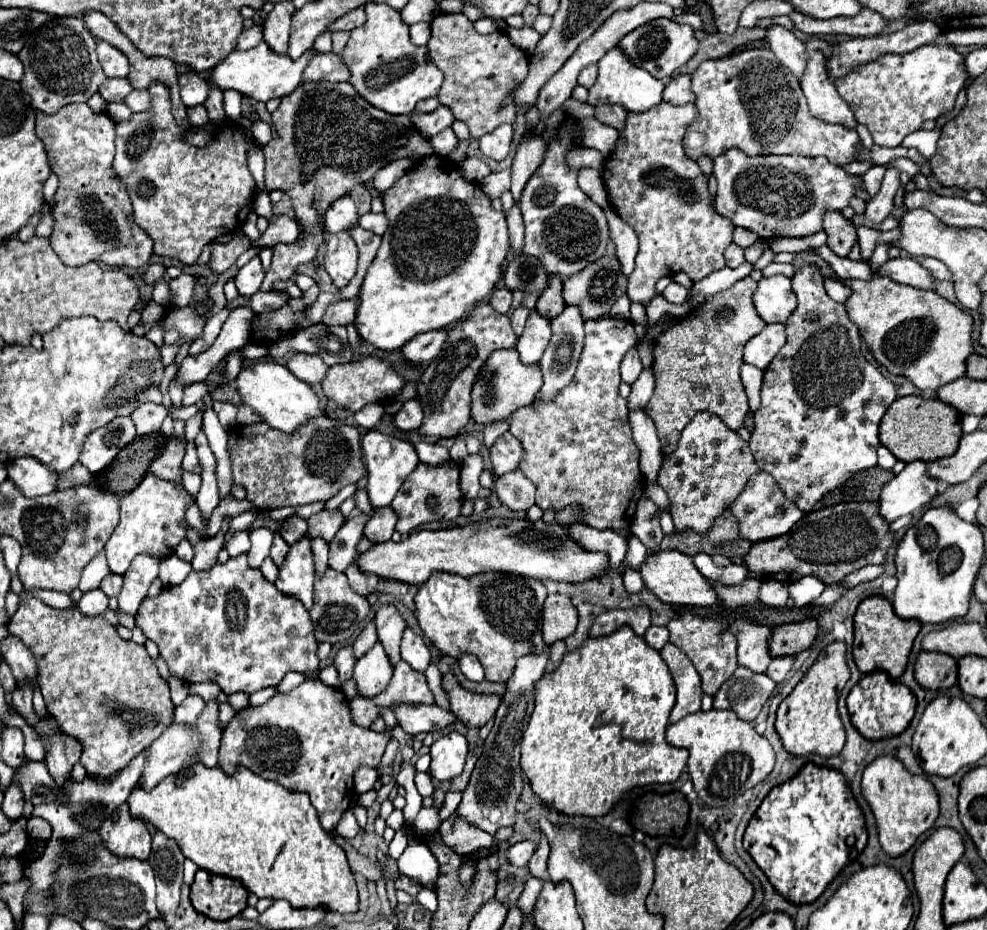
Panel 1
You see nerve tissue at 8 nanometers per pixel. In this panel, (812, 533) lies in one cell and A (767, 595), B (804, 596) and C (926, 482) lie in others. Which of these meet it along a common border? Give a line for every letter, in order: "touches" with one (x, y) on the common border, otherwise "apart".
A: touches (775, 580)
B: touches (811, 576)
C: touches (880, 514)

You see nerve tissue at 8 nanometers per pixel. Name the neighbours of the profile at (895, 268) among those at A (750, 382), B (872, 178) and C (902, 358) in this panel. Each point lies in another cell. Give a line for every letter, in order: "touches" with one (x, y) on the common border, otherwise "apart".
A: apart
B: apart
C: touches (903, 283)

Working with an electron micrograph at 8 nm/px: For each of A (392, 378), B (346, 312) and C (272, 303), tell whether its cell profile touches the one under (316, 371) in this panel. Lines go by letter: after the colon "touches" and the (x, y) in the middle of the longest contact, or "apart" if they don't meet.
A: touches (325, 375)
B: apart
C: apart

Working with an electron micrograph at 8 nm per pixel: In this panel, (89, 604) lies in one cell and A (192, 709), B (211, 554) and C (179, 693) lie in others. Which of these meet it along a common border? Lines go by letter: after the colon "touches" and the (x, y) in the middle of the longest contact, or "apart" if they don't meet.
A: apart
B: apart
C: apart

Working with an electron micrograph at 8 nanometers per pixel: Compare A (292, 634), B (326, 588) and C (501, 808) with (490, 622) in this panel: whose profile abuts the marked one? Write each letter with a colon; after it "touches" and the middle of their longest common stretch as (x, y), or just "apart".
A: apart
B: apart
C: touches (522, 656)

